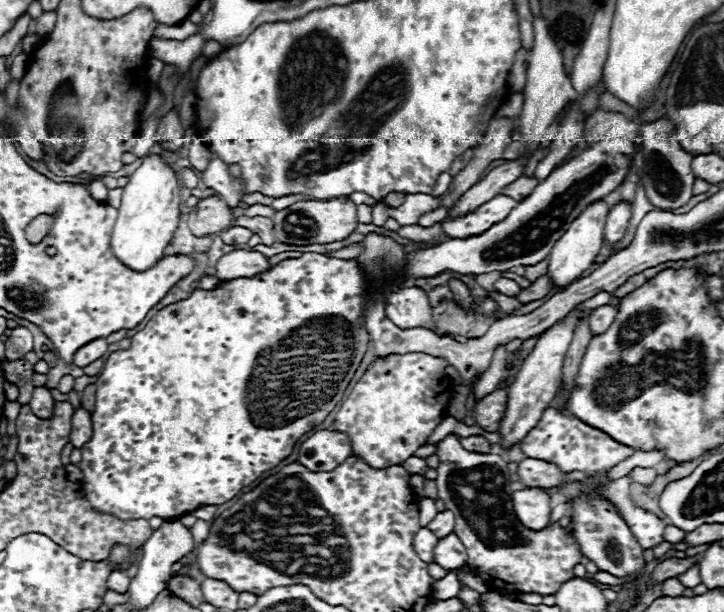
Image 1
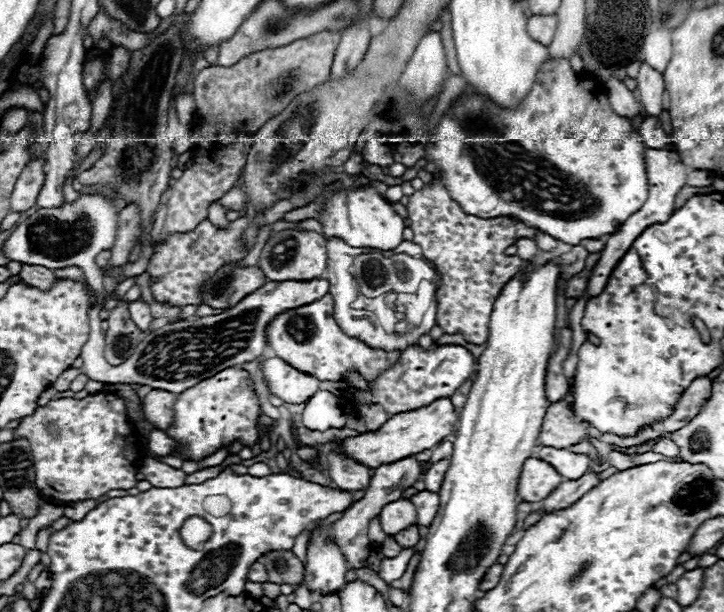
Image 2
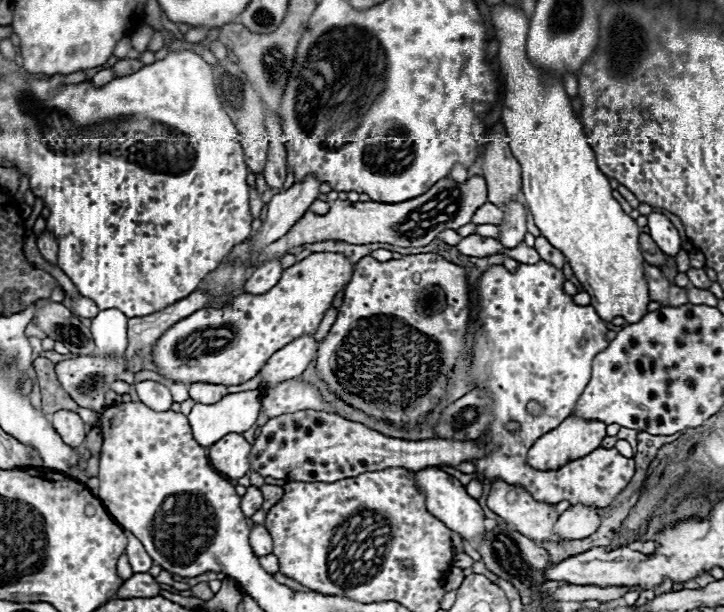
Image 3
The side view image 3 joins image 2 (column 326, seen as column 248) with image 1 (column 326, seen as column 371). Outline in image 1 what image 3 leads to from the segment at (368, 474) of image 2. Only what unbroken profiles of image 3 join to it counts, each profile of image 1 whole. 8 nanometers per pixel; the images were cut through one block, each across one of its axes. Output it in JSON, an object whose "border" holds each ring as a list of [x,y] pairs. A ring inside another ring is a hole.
{"border":[[[318,430],[300,444],[298,464],[310,472],[330,472],[352,456],[350,438],[336,430]]]}

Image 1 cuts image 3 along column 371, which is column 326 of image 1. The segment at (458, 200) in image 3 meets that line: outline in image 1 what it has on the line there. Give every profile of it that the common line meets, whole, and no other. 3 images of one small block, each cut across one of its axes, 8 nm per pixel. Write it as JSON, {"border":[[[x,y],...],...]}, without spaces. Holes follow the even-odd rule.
{"border":[[[334,198],[328,202],[322,200],[306,200],[296,202],[284,210],[278,210],[272,216],[274,222],[274,236],[278,242],[294,244],[294,246],[308,246],[308,244],[328,244],[348,238],[358,220],[356,220],[356,204],[348,198]]]}

